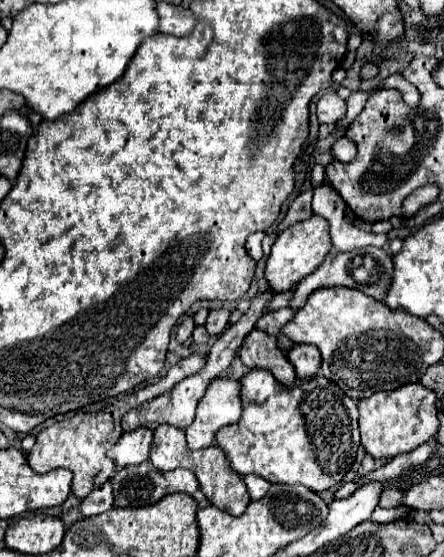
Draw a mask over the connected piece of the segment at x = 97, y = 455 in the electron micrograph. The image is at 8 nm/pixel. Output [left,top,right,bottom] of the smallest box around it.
[27,402,127,498]

